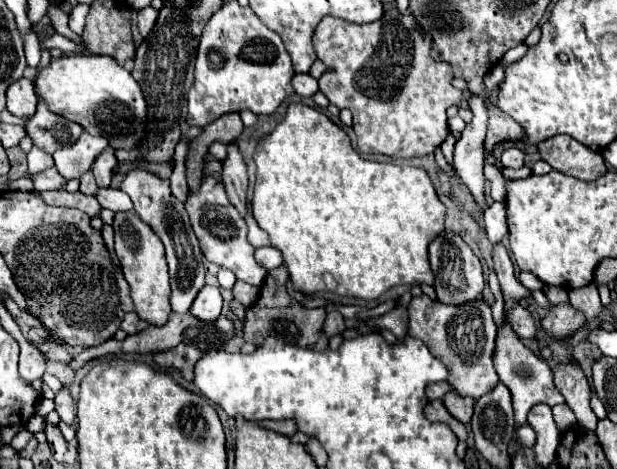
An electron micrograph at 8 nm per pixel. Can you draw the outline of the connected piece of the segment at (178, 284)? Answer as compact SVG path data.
M143 168L129 170L119 188L131 198L139 218L153 228L153 232L161 238L161 242L165 246L167 264L169 264L169 280L171 280L171 308L173 308L173 312L189 312L197 292L205 284L205 270L203 270L199 242L197 242L195 232L189 224L189 214L185 210L185 204L173 196L169 178L161 178L161 176L157 176L149 170L143 170Z

